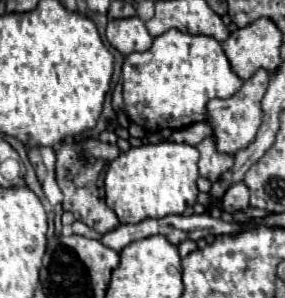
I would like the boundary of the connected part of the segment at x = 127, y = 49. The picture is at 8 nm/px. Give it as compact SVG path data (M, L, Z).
M139 17L109 21L105 35L107 41L123 55L135 51L147 51L153 45L153 37L149 35L145 23Z

